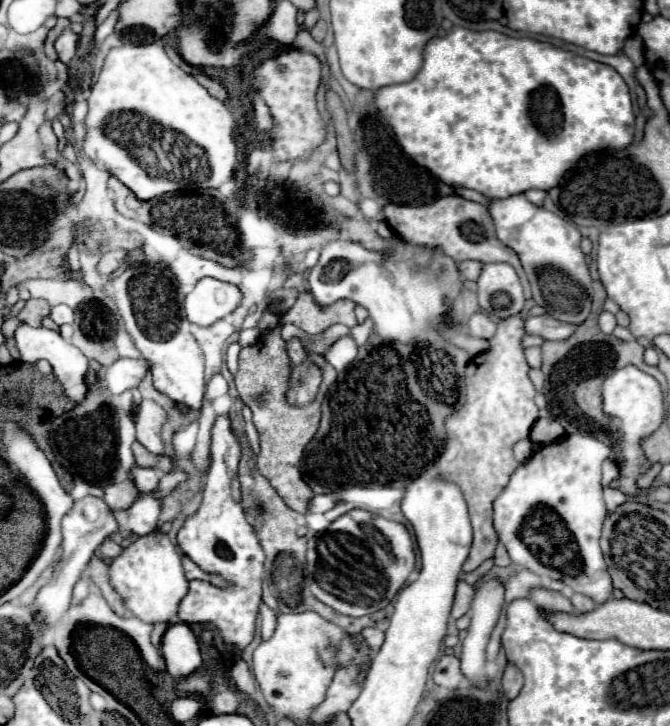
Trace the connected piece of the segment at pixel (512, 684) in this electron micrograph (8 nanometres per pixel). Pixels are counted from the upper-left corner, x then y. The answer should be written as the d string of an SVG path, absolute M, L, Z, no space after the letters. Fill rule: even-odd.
M507 665L505 673L503 673L503 691L505 691L505 697L507 699L515 699L519 695L523 687L523 675L517 667L513 665Z

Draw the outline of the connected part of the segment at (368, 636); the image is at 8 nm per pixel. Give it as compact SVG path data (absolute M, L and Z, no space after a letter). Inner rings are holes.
M367 627L367 629L363 629L361 633L365 633L365 641L369 641L369 645L373 645L373 653L377 653L377 649L381 647L381 641L385 639L385 635L383 635L383 631L379 631L379 629L371 629L371 627Z

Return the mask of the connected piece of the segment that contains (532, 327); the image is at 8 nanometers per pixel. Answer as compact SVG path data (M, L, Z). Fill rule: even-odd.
M537 315L537 317L527 317L525 319L525 329L531 335L539 335L543 339L551 339L551 341L561 341L565 337L571 337L577 327L575 325L565 325L553 317L545 315Z

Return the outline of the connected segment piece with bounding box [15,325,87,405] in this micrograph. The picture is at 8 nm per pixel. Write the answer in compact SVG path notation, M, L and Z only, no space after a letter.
M21 325L15 331L15 339L17 339L17 347L19 347L19 359L23 363L35 363L39 359L45 359L51 363L57 381L61 383L65 395L79 405L85 397L87 397L87 383L85 383L85 373L87 373L87 357L73 347L71 343L67 343L57 331L45 329L45 327L31 327L31 325Z

